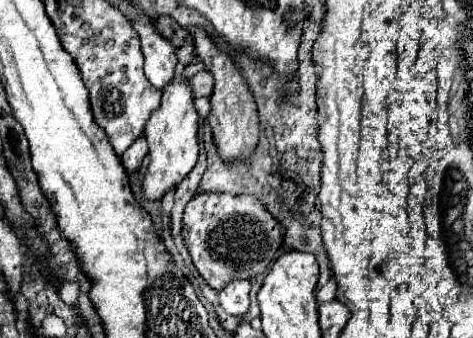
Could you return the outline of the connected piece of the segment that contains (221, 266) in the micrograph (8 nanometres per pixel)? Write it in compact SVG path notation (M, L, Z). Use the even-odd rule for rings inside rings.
M203 192L193 196L185 206L183 236L193 264L205 282L215 290L221 290L225 286L219 292L219 300L225 312L243 318L249 312L249 280L257 274L263 274L271 266L275 252L283 244L285 230L251 194L233 196Z

